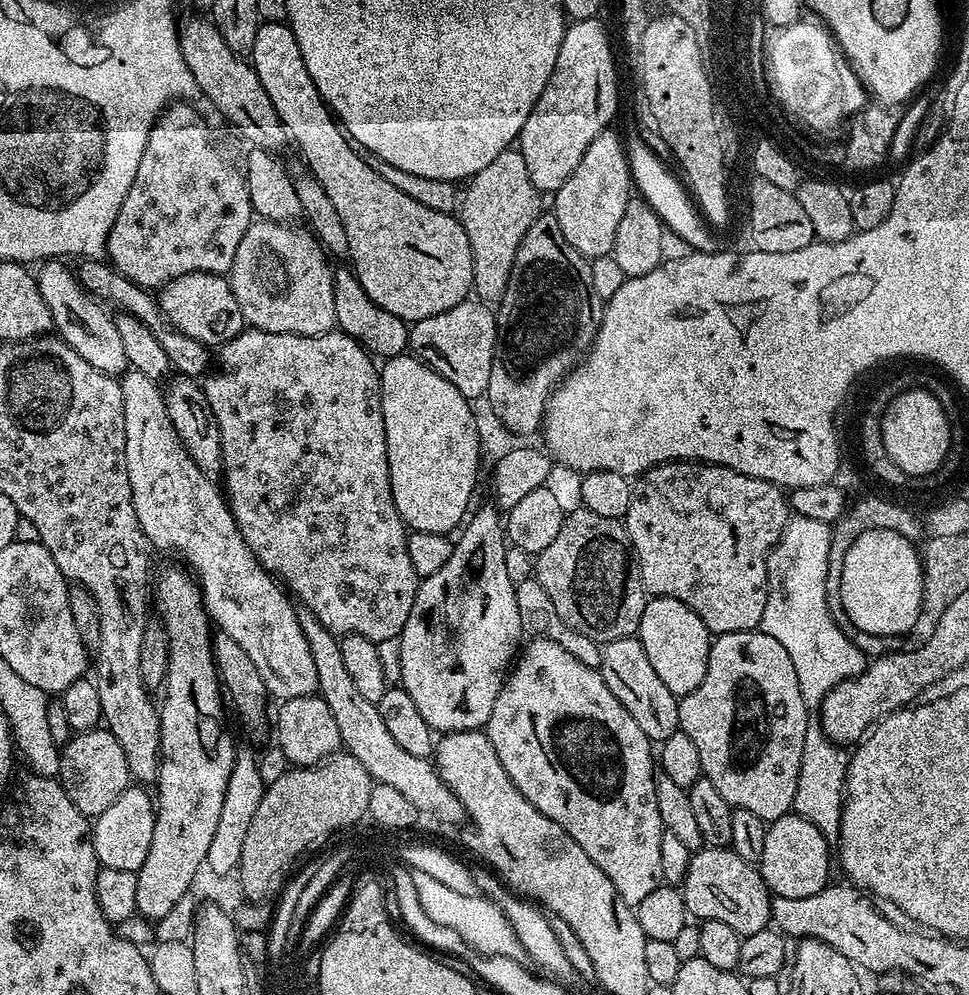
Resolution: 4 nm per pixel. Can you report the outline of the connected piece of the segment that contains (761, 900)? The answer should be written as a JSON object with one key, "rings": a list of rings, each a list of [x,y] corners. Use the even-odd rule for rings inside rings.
{"rings":[[[709,848],[694,852],[682,885],[689,917],[697,921],[726,922],[741,938],[758,934],[772,924],[772,898],[759,867],[738,858],[731,848]]]}

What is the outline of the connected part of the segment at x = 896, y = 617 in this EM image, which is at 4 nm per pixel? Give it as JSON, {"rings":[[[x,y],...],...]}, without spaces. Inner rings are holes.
{"rings":[[[886,529],[866,530],[846,551],[842,562],[842,606],[861,633],[872,638],[897,638],[910,631],[922,615],[923,590],[921,553],[902,534]]]}

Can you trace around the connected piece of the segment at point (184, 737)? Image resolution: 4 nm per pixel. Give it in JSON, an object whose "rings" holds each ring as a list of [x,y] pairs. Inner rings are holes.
{"rings":[[[183,567],[168,568],[160,577],[154,580],[154,608],[160,611],[158,617],[159,623],[166,630],[168,635],[168,675],[166,683],[163,685],[162,692],[165,692],[164,705],[159,705],[160,714],[160,771],[157,772],[154,781],[154,811],[156,821],[154,822],[154,838],[150,838],[150,854],[146,854],[146,862],[142,862],[139,872],[136,873],[138,878],[138,898],[136,899],[137,913],[149,922],[157,922],[163,916],[168,916],[180,904],[180,899],[188,892],[188,887],[192,884],[192,879],[199,874],[200,868],[205,867],[210,850],[210,842],[214,838],[214,829],[218,826],[218,814],[222,814],[222,798],[226,796],[226,782],[230,782],[230,770],[234,766],[238,755],[238,749],[232,745],[232,736],[228,733],[228,728],[224,725],[224,706],[225,701],[222,699],[222,687],[220,676],[217,672],[215,658],[212,654],[212,638],[214,633],[213,625],[210,623],[208,611],[204,608],[204,596],[200,593],[199,583]]]}

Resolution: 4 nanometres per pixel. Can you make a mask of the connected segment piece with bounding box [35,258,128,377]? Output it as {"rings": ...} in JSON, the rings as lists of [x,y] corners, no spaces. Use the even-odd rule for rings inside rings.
{"rings":[[[49,258],[39,265],[40,272],[35,273],[38,290],[52,315],[52,327],[60,339],[70,346],[70,350],[86,358],[94,370],[102,370],[102,374],[107,376],[119,377],[128,368],[128,359],[116,321],[111,315],[108,317],[109,309],[101,301],[85,292],[77,273],[73,269],[71,272],[64,264],[67,263]]]}

